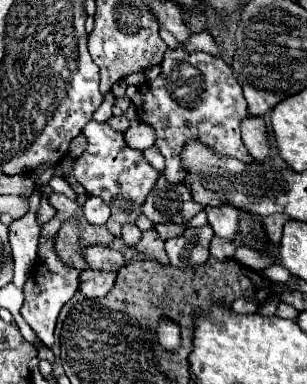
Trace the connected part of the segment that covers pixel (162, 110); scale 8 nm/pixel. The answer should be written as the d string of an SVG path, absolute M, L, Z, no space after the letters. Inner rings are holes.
M178 47L176 51L166 51L160 67L162 73L154 81L140 85L132 101L140 121L148 123L156 131L154 145L166 159L164 177L170 183L180 183L184 179L184 171L180 167L180 151L182 145L192 137L210 145L220 155L232 155L244 163L252 163L254 159L244 147L240 133L240 123L248 115L246 101L242 87L238 85L232 69L224 63L224 59L200 51L188 53Z

